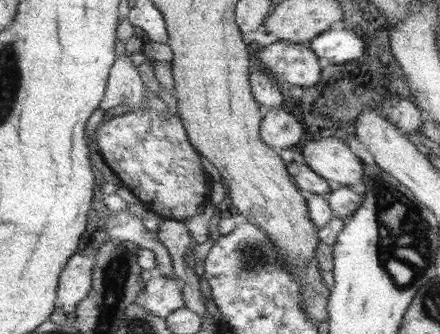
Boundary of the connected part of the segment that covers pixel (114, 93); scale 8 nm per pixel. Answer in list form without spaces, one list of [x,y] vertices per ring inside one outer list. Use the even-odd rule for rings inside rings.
[[[122,55],[115,61],[110,72],[110,83],[104,95],[101,109],[110,113],[126,110],[141,111],[147,109],[143,79],[133,65],[129,55]]]

